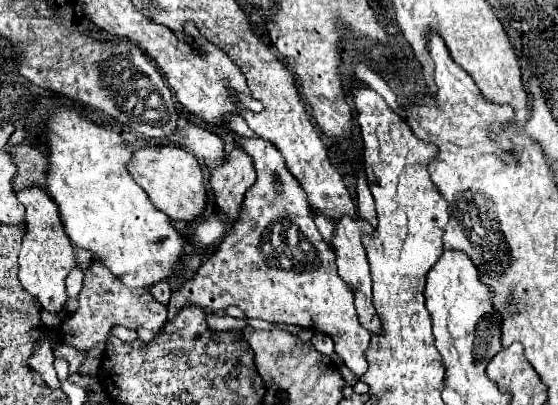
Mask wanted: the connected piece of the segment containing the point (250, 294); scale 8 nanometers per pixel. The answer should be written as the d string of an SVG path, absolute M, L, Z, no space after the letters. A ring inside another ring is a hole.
M236 135L236 143L252 157L258 179L246 193L240 219L214 255L198 267L190 281L172 293L168 319L188 303L214 311L236 305L248 319L294 323L328 333L346 367L356 377L364 375L368 369L366 349L370 333L356 317L354 293L336 273L336 255L318 233L302 187L286 169L284 157L272 143L266 143L262 137L246 139L240 135Z

